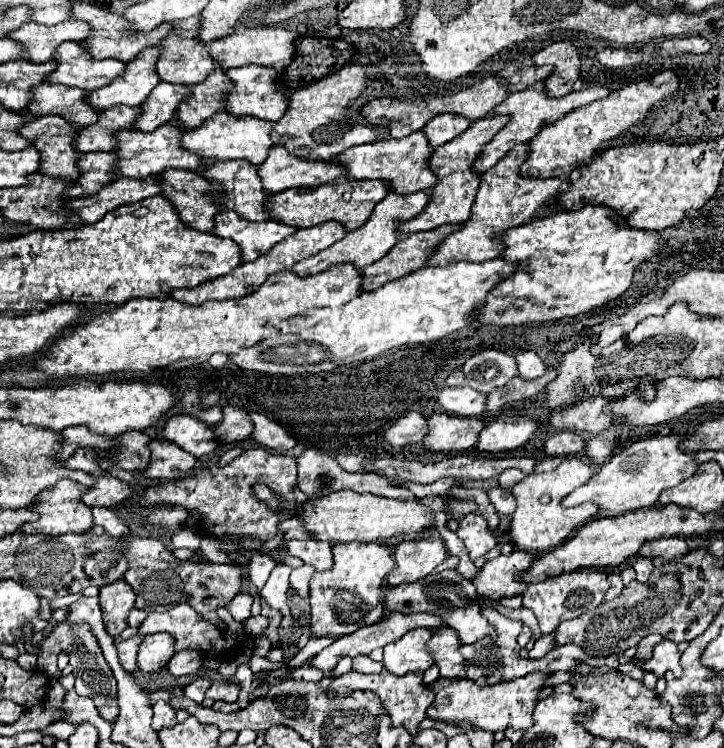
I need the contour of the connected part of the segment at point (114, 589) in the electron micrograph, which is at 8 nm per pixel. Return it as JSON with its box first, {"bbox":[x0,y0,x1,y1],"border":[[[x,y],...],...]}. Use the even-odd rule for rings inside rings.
{"bbox":[100,580,136,638],"border":[[[116,580],[100,588],[100,606],[104,614],[104,624],[110,636],[118,638],[120,632],[128,626],[128,614],[134,608],[136,594],[130,590],[126,580]]]}

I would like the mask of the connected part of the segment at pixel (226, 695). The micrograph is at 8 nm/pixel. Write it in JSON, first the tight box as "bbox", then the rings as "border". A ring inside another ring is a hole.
{"bbox":[206,680,238,702],"border":[[[214,680],[212,686],[206,690],[206,698],[212,700],[226,700],[226,702],[236,702],[238,700],[238,686],[232,680]]]}

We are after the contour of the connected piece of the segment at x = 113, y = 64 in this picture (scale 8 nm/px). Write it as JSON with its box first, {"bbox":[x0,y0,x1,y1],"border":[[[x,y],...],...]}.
{"bbox":[48,40,126,90],"border":[[[68,40],[60,44],[58,52],[54,54],[54,60],[58,60],[58,72],[54,72],[54,76],[50,76],[48,82],[76,86],[84,90],[104,88],[106,84],[114,82],[126,72],[126,64],[122,60],[96,60],[88,54],[82,42]]]}

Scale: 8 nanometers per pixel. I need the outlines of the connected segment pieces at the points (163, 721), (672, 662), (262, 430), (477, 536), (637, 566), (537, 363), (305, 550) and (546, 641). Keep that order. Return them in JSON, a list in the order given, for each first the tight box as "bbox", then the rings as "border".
[{"bbox":[152,700,176,732],"border":[[[164,700],[154,702],[152,710],[154,710],[152,728],[154,728],[156,732],[158,732],[160,728],[166,728],[166,726],[174,726],[174,724],[176,724],[176,710],[172,710]]]},{"bbox":[636,640,682,677],"border":[[[662,640],[660,644],[654,646],[654,656],[648,660],[636,660],[636,664],[644,672],[652,672],[654,676],[664,676],[668,670],[672,671],[676,677],[682,675],[680,658],[682,652],[678,652],[678,646],[670,640]]]},{"bbox":[250,412,296,452],"border":[[[250,412],[250,420],[254,422],[254,430],[252,430],[252,440],[268,450],[274,452],[286,452],[290,448],[296,446],[296,440],[274,420],[266,418],[264,414],[258,412]]]},{"bbox":[456,514,498,562],"border":[[[466,514],[456,534],[464,540],[472,562],[476,562],[480,556],[484,556],[488,550],[492,550],[498,544],[494,530],[488,526],[486,520],[482,520],[480,514]]]},{"bbox":[632,558,654,582],"border":[[[638,558],[632,568],[636,570],[636,580],[638,582],[646,582],[648,576],[652,574],[652,570],[654,570],[654,564],[652,564],[650,558]]]},{"bbox":[516,350,546,380],"border":[[[522,350],[516,354],[516,364],[518,364],[518,376],[522,380],[532,380],[538,378],[546,372],[544,362],[540,360],[540,356],[532,350]]]},{"bbox":[286,540,332,570],"border":[[[288,540],[286,552],[300,558],[304,564],[314,566],[316,570],[326,570],[332,564],[332,546],[330,542],[318,540]]]},{"bbox":[530,632,554,658],"border":[[[554,632],[540,636],[540,638],[534,642],[534,648],[530,650],[530,658],[540,658],[542,654],[546,654],[546,652],[552,648],[552,642],[554,642]]]}]

